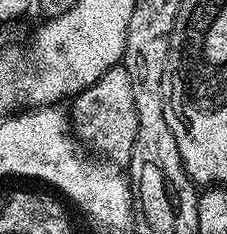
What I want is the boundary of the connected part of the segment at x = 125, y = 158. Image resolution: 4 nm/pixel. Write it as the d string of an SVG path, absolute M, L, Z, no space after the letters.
M121 66L105 70L105 74L101 74L101 78L97 78L97 82L93 82L93 86L89 86L84 92L79 93L70 101L70 104L69 119L80 145L86 146L102 159L110 160L112 164L130 165L133 142L137 138L139 123L137 122L137 106L133 106L133 85L129 83L129 74Z

